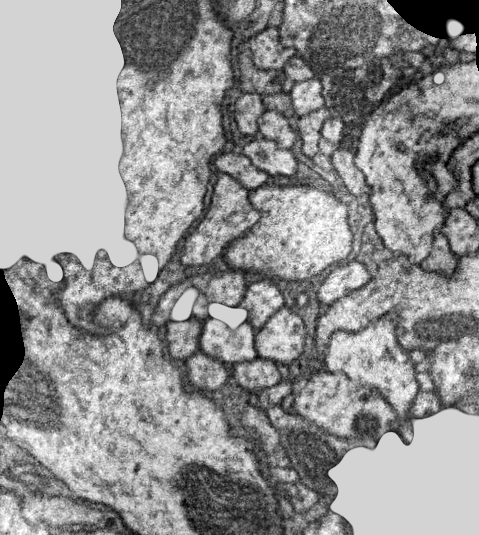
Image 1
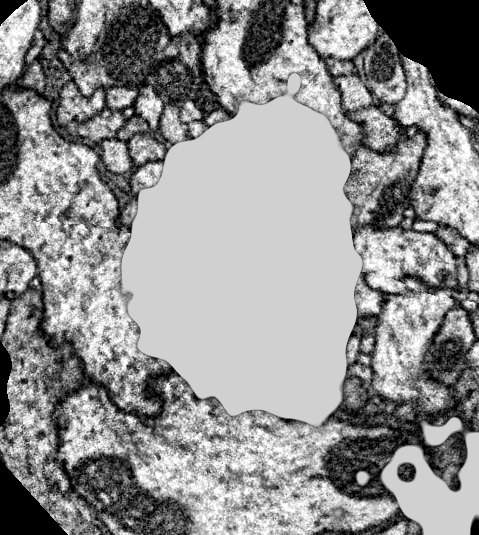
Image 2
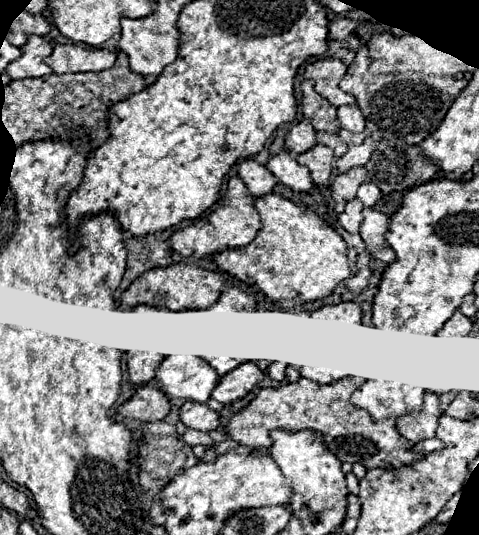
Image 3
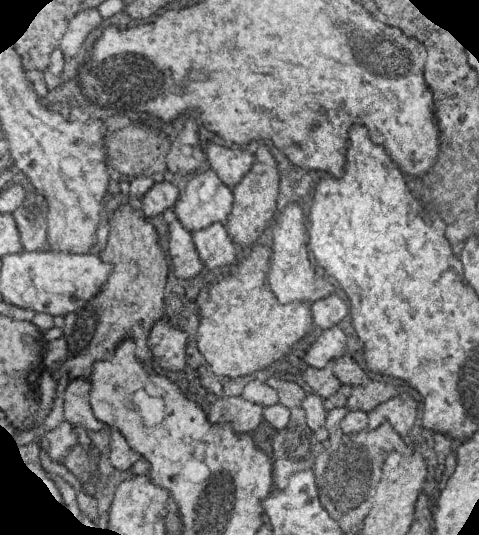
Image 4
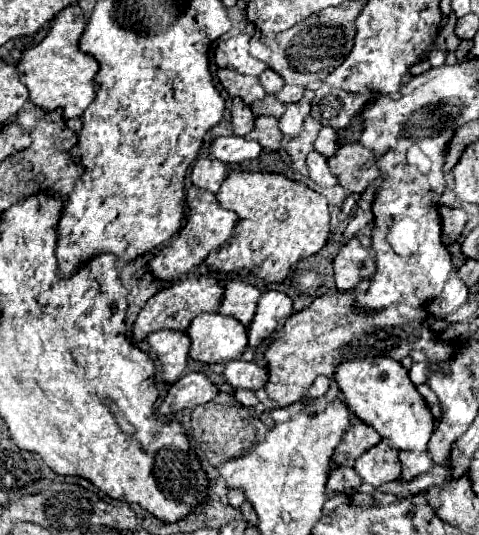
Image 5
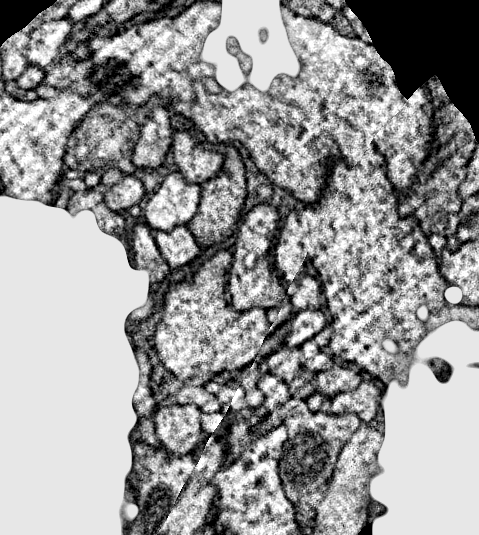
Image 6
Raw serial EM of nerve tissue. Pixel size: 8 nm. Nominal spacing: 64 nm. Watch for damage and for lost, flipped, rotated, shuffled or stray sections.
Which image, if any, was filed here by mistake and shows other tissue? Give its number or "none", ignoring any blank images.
none

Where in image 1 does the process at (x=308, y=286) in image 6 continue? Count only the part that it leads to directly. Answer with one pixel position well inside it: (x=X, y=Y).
(x=236, y=165)

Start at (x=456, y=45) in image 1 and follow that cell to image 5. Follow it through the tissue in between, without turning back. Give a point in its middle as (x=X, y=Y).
(x=466, y=28)

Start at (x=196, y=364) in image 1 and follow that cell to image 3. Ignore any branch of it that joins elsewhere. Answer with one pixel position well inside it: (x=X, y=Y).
(x=149, y=404)

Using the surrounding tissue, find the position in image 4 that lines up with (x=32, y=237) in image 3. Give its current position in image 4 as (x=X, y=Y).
(x=345, y=81)

